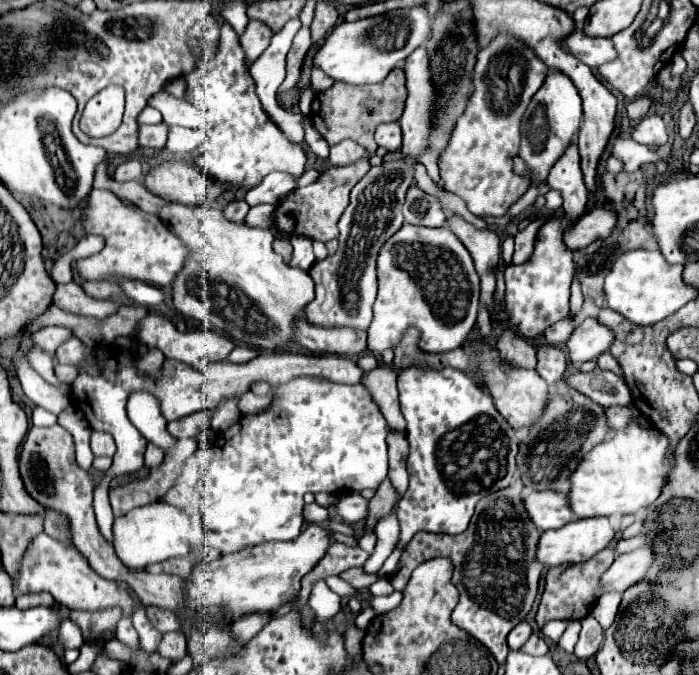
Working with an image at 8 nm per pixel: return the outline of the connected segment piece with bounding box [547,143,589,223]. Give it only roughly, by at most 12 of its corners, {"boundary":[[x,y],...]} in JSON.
{"boundary":[[571,143],[547,183],[563,195],[565,223],[587,211],[589,195]]}

